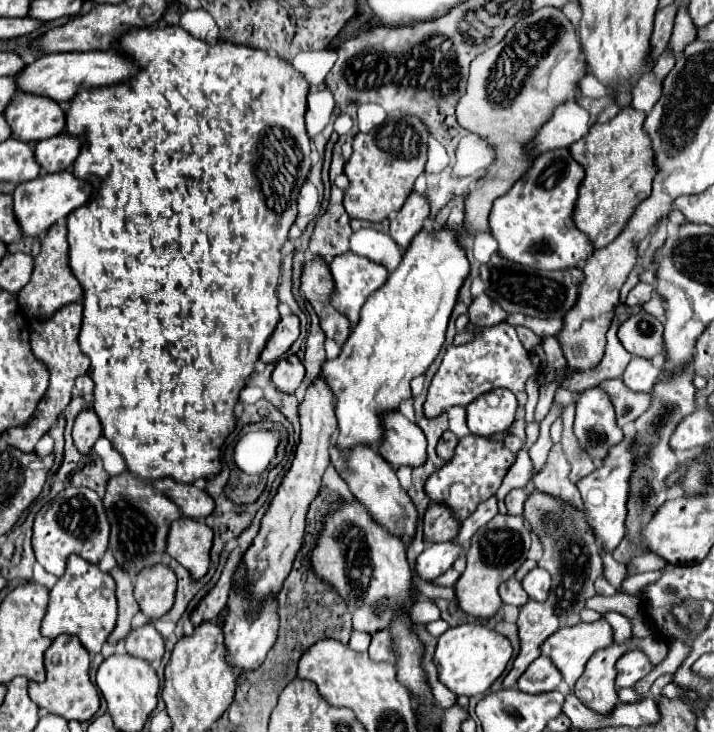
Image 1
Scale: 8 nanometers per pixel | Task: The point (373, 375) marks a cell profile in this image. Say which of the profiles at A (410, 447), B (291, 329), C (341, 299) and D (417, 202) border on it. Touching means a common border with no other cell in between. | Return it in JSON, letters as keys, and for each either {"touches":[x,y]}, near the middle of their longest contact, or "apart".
{"A":{"touches":[382,425]},"B":"apart","C":{"touches":[368,298]},"D":{"touches":[412,238]}}

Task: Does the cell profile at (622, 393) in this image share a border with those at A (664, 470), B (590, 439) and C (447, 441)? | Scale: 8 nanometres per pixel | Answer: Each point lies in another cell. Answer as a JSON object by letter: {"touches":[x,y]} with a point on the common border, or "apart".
{"A":{"touches":[645,411]},"B":{"touches":[612,405]},"C":"apart"}

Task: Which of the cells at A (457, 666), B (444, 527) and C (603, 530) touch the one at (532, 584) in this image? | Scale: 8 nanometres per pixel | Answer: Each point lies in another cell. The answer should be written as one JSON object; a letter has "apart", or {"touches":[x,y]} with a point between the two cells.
{"A":"apart","B":"apart","C":"apart"}

